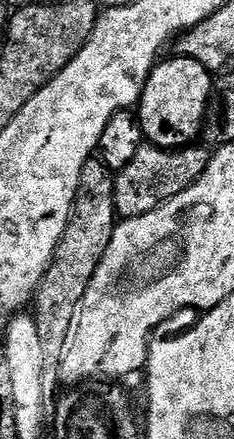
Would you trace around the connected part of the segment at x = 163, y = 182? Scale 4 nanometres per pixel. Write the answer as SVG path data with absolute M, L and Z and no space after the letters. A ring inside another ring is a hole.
M144 143L142 148L137 150L133 160L124 169L114 173L116 213L126 218L157 210L157 206L169 202L177 194L196 184L201 174L205 174L211 157L212 153L203 146L169 149Z

